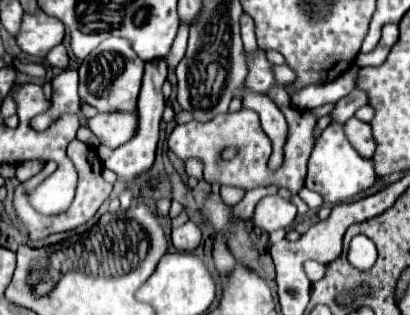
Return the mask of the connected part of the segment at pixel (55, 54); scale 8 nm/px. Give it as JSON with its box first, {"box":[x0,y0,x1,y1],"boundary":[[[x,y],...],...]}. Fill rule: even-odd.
{"box":[46,44,68,70],"boundary":[[[60,44],[56,48],[52,48],[46,56],[46,60],[50,62],[50,66],[56,66],[56,68],[62,68],[66,70],[68,68],[68,54],[66,54],[66,48]]]}

